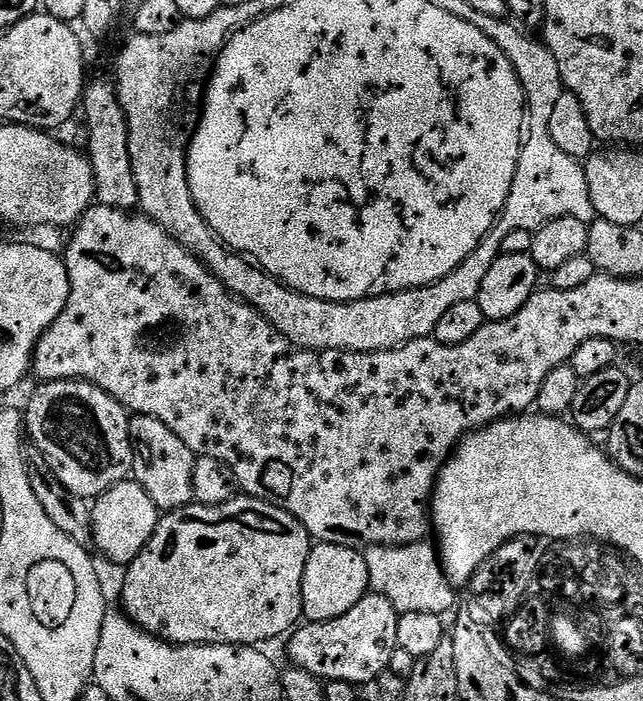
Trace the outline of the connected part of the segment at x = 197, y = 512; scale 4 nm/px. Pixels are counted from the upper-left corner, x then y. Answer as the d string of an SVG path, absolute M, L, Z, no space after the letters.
M241 495L225 504L206 506L191 503L187 508L165 512L160 517L150 542L132 563L127 565L124 576L124 589L120 592L122 611L137 628L156 636L168 644L234 644L237 646L264 646L267 640L287 637L301 623L304 615L302 606L302 574L306 570L306 558L310 554L314 541L301 524L286 510L268 504L265 500L256 500L253 496Z

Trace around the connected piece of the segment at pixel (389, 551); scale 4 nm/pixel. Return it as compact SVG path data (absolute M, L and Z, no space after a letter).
M422 539L417 544L407 544L391 548L390 546L370 546L363 549L366 570L368 571L368 586L375 595L386 598L390 606L400 614L438 614L444 616L452 607L458 604L457 589L446 578L440 565L440 553L435 543Z

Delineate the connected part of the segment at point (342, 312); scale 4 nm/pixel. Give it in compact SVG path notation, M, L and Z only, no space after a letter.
M498 220L492 232L482 238L474 254L466 258L464 268L460 268L456 276L448 276L444 284L387 289L382 294L372 294L368 304L348 304L348 308L340 308L340 304L316 304L316 300L296 300L296 296L292 296L292 308L308 308L308 332L312 332L312 340L340 340L343 352L381 352L400 348L411 340L431 337L442 314L446 314L450 306L475 300L482 278L486 278L486 270L490 270L497 256L501 255L502 238L517 226L517 221Z

